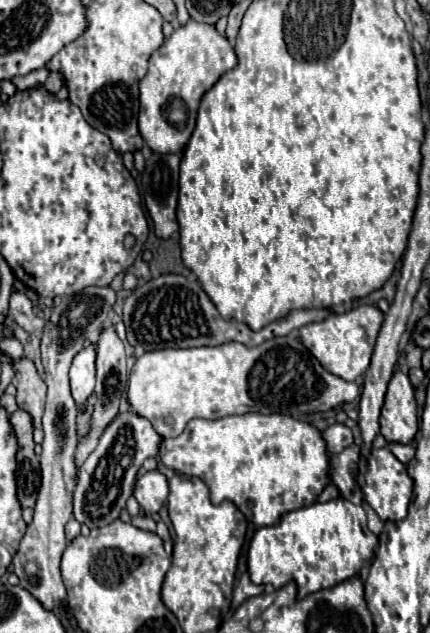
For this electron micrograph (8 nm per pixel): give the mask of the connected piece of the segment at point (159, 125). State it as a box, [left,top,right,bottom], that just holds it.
[138,19,238,153]

